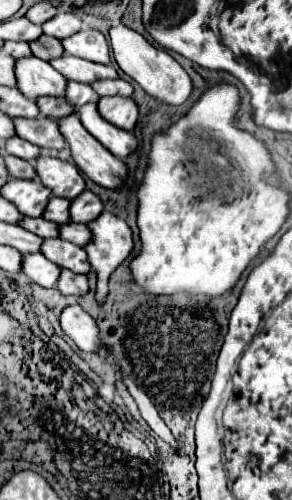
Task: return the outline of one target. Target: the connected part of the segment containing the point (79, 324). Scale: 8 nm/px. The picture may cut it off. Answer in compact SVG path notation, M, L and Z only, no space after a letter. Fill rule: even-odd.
M74 304L62 310L60 326L64 334L70 336L82 352L100 352L102 342L98 336L96 320L88 312L84 312L80 304Z

